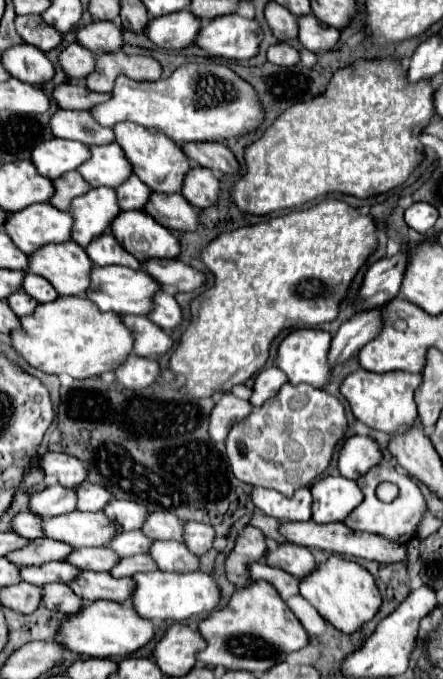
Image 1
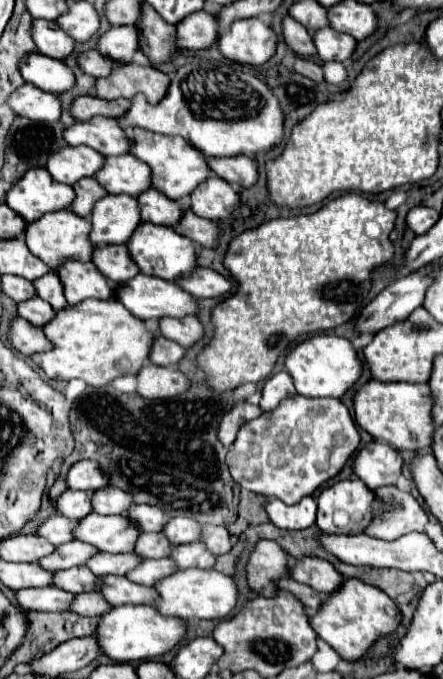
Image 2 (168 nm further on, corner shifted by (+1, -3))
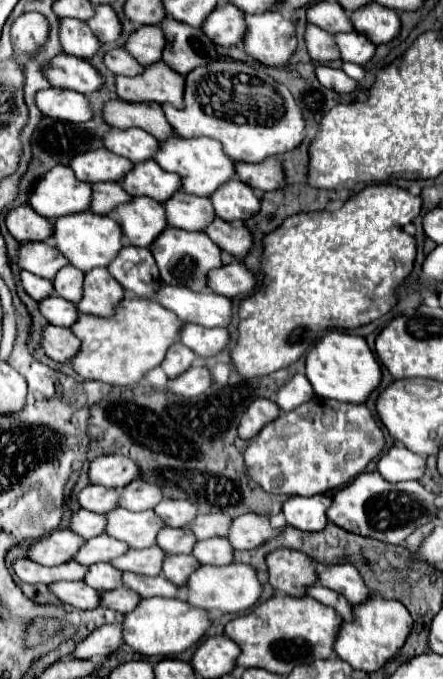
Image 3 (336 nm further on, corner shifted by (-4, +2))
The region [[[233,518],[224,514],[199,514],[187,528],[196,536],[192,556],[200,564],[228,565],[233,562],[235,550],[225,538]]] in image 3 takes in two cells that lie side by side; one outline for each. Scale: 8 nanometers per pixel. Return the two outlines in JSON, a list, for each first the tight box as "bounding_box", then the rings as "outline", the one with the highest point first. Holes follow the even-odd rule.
[{"bounding_box":[187,514,233,540],"outline":[[[199,514],[193,518],[187,528],[196,536],[196,540],[208,539],[210,537],[225,537],[229,524],[233,518],[224,514]]]},{"bounding_box":[191,537,235,565],"outline":[[[225,537],[197,540],[191,552],[200,564],[228,565],[233,562],[235,550]]]}]

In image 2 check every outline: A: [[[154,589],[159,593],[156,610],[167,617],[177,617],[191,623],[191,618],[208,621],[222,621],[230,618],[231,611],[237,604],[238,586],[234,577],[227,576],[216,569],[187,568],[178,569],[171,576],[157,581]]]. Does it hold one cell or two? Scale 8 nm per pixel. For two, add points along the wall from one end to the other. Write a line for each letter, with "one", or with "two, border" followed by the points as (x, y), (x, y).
A: one

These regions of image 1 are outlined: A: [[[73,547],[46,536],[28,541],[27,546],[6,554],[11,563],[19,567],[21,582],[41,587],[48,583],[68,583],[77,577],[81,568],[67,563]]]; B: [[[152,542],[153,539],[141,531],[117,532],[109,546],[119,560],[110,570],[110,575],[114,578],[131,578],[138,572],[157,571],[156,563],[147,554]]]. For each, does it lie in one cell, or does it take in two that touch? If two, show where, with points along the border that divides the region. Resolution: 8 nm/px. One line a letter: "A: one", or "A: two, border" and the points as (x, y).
A: two, border (65, 560), (48, 560), (39, 564), (22, 565), (19, 568)
B: two, border (146, 554), (131, 554), (119, 558)

